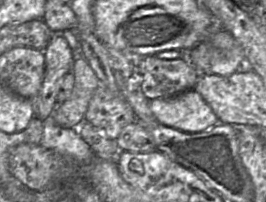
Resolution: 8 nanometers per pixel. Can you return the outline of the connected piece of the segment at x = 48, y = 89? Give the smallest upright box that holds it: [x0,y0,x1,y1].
[37,35,75,120]

